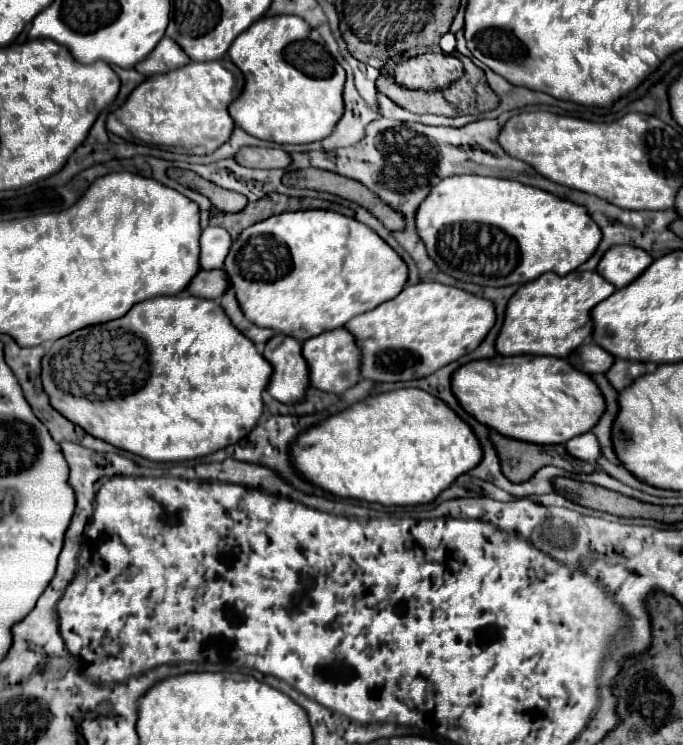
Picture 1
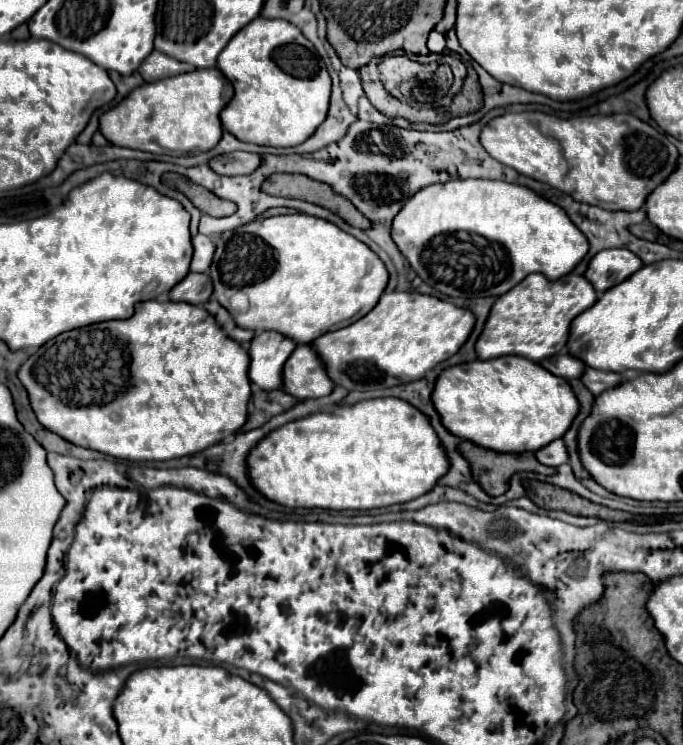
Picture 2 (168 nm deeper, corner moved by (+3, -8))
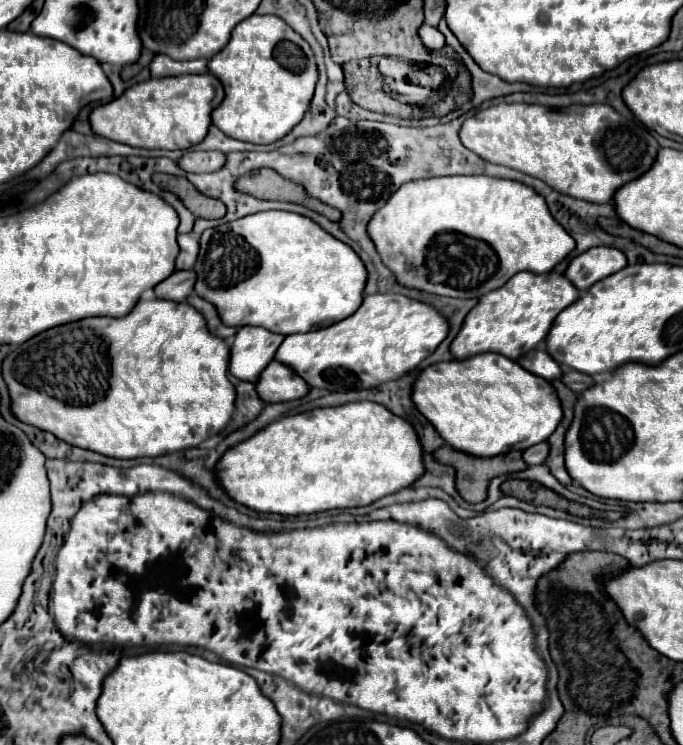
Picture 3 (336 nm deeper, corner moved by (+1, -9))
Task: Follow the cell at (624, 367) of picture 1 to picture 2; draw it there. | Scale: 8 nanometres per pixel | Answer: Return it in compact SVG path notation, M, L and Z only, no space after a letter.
M586 369L586 373L582 375L582 383L592 391L594 397L598 397L598 393L612 389L614 385L620 385L624 379L618 373L606 373L600 369Z

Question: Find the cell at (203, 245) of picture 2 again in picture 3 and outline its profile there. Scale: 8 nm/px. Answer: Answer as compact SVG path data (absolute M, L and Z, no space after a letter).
M180 234L178 236L178 258L176 258L176 270L186 270L194 266L194 260L198 256L198 240L192 234Z

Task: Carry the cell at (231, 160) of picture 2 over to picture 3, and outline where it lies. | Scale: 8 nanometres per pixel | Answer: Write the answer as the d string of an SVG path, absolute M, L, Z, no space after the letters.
M188 150L184 156L178 160L180 168L186 172L216 172L224 166L226 156L222 152L198 152L198 150Z

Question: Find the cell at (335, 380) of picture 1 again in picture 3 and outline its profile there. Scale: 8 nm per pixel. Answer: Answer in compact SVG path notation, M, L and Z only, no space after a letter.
M272 360L256 382L256 392L264 402L288 402L308 394L308 384L288 366Z

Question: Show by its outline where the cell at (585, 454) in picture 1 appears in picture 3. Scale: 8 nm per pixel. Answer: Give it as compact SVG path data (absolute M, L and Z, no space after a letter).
M542 442L538 446L532 446L532 448L526 448L522 452L522 458L528 466L534 466L534 464L544 464L546 460L546 454L548 454L548 446Z

